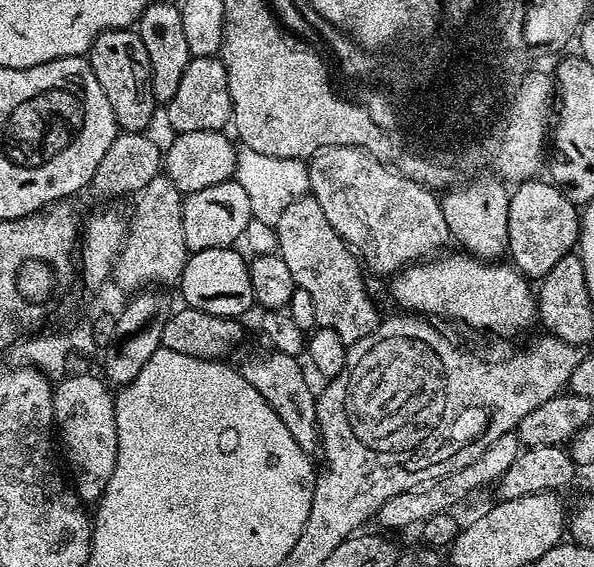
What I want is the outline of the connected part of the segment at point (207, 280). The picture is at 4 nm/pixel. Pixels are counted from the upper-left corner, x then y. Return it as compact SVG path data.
M234 247L210 248L188 255L187 265L179 275L177 288L183 291L182 303L189 308L205 310L205 314L243 318L256 303L250 285L248 261Z

